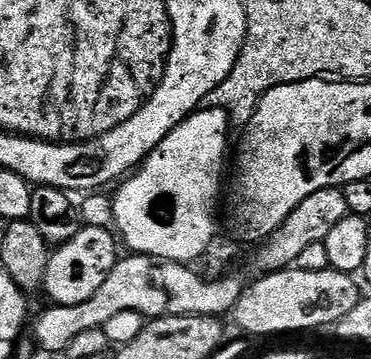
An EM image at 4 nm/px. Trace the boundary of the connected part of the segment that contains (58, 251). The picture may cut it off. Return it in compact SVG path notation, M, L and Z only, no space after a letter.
M83 226L68 242L57 245L51 251L44 292L51 296L55 305L76 306L80 302L88 302L100 286L104 286L104 278L112 274L112 270L120 259L119 241L110 228L91 228Z

